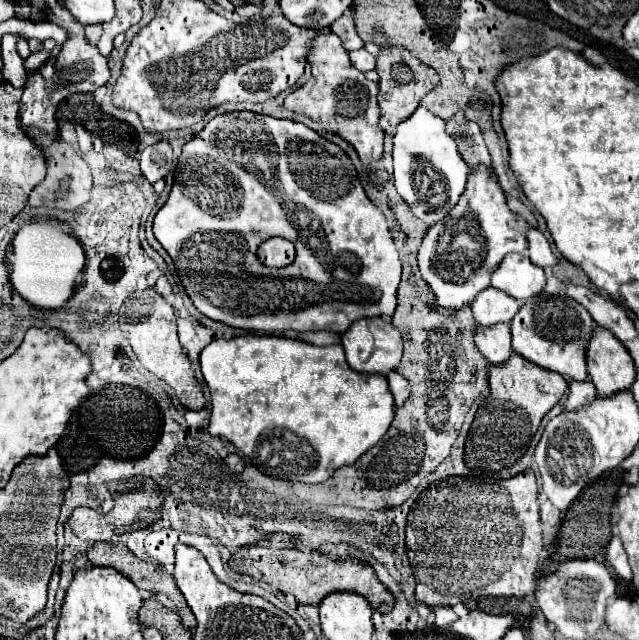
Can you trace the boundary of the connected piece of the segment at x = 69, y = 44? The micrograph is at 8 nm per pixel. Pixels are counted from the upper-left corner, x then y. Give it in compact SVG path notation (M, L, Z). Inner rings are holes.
M67 23L63 27L69 33L69 39L63 43L61 53L55 59L55 77L53 79L43 79L39 73L31 73L25 81L25 91L19 103L19 123L25 127L25 131L35 137L35 143L39 147L47 147L49 141L55 137L57 131L57 121L55 121L55 109L57 105L73 95L73 93L89 93L99 87L103 87L109 79L109 59L103 57L97 49L97 45L91 45L85 35L81 25L71 25Z

